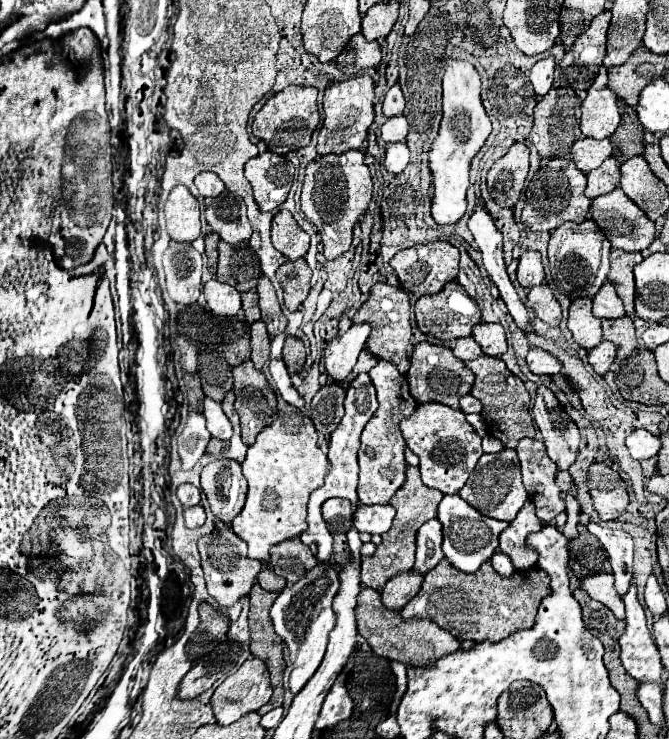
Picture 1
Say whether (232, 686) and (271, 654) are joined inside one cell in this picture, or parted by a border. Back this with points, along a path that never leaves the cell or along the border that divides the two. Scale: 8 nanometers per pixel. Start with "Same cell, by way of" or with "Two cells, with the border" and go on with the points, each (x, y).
Two cells, with the border (252, 656), (258, 657), (259, 659), (265, 661), (265, 663), (267, 664), (267, 669), (270, 673), (273, 694), (271, 700), (267, 704)

